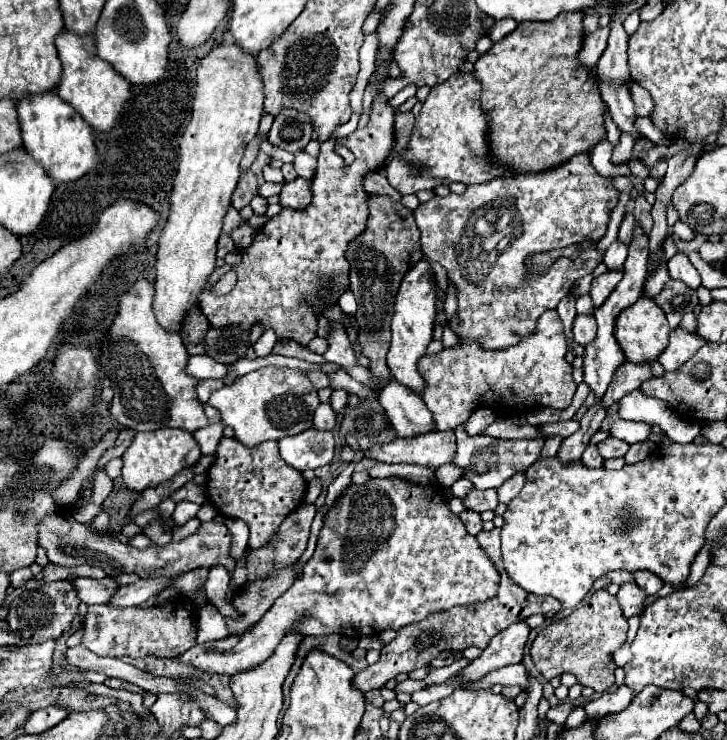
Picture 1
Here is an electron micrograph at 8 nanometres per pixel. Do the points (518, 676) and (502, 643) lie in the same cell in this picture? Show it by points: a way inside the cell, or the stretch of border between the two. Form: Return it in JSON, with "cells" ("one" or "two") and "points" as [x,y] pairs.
{"cells":"two","points":[[463,683],[473,683],[482,680],[487,674],[489,674],[490,671],[498,670],[499,668],[515,665],[519,662],[522,662]]}

